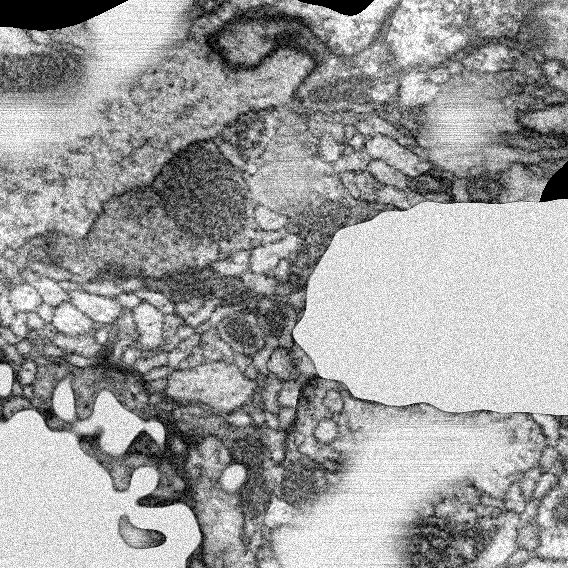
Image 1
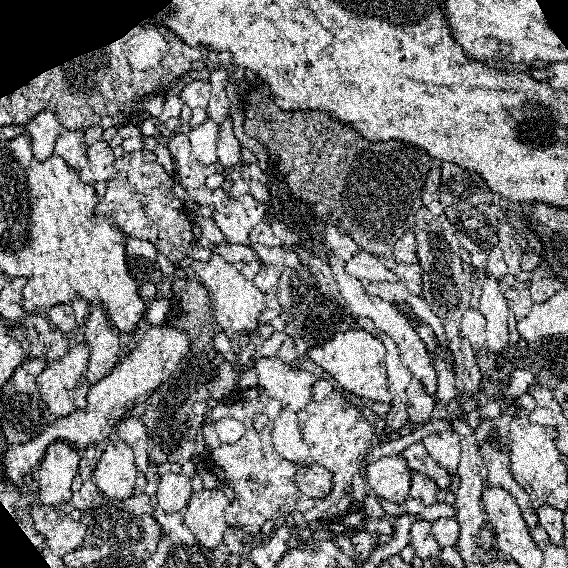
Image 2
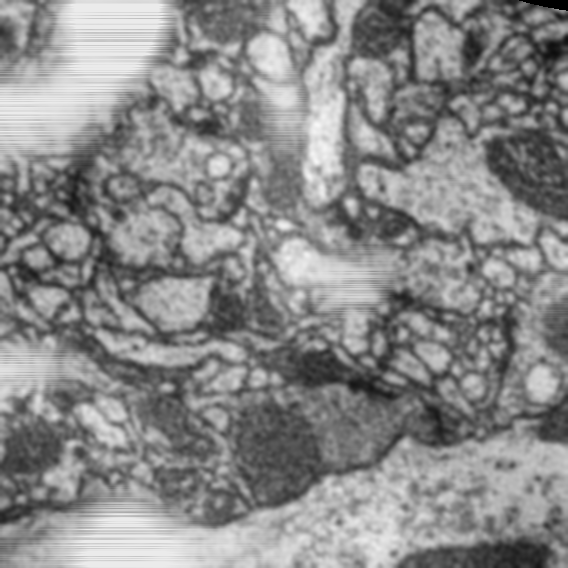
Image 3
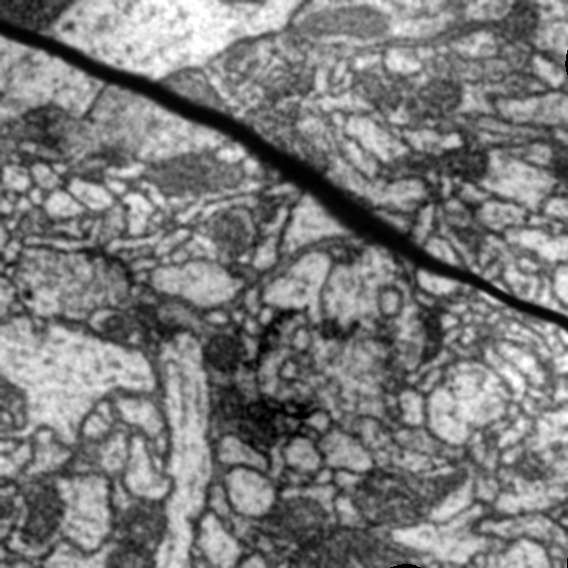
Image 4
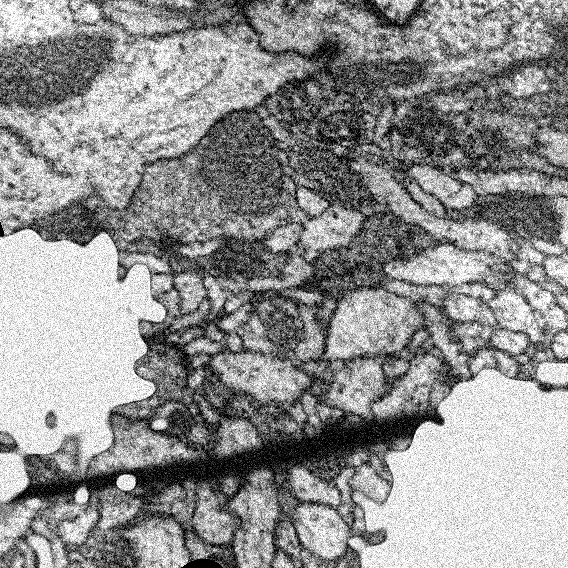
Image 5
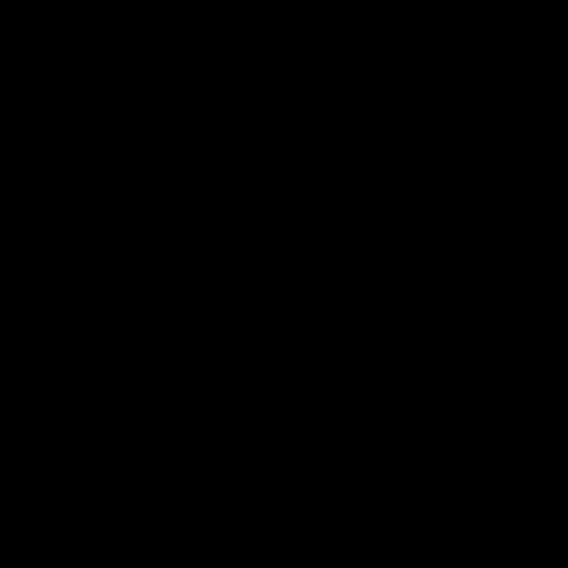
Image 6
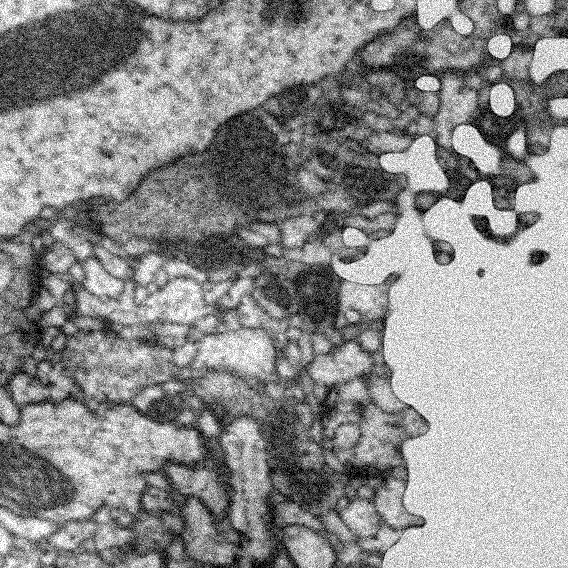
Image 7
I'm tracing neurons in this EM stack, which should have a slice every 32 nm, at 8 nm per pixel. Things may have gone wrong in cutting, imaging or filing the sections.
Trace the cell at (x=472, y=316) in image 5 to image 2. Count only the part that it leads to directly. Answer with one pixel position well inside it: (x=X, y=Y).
(x=421, y=406)

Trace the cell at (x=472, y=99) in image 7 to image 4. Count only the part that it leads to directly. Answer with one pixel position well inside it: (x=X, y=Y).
(x=396, y=60)

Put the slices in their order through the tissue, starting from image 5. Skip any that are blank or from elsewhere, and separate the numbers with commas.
5, 4, 1, 3, 2, 7

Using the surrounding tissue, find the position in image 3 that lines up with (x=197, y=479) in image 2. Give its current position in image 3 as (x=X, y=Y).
(x=208, y=108)

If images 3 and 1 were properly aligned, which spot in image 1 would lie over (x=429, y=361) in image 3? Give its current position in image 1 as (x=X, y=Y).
(x=71, y=313)

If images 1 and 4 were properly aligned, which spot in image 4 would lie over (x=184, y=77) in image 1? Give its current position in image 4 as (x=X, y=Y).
(x=181, y=2)

